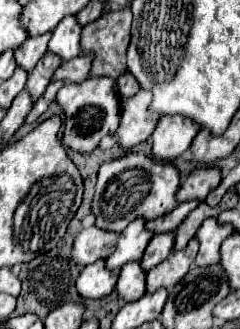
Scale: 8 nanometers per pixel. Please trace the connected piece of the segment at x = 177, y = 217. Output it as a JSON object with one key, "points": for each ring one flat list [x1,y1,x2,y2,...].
{"points":[[188,201,188,203,180,203,174,211,166,213,164,217,158,217,158,219,152,219,152,221,146,221,146,229,152,231,154,235,160,235,160,233,172,233,176,231,176,227,184,221,184,217,198,205,198,201]]}

